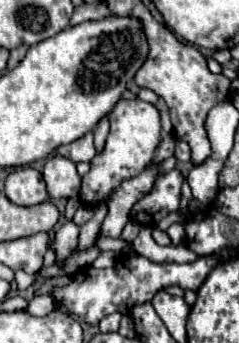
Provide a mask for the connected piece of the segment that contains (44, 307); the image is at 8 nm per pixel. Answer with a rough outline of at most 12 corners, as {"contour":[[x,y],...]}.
{"contour":[[36,295],[28,303],[30,315],[48,315],[56,309],[50,295]]}

